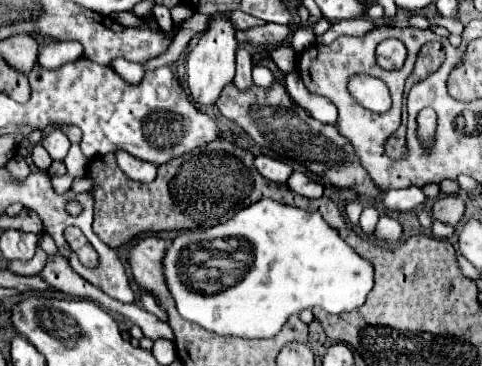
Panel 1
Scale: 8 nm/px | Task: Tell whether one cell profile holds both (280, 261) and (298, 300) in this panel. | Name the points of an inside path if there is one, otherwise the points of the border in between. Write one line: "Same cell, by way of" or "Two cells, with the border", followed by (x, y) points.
Same cell, by way of (299, 299)

